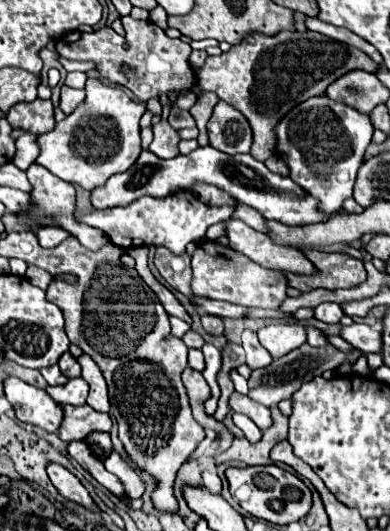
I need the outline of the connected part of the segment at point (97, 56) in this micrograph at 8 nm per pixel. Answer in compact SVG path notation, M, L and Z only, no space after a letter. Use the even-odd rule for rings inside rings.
M123 17L123 29L125 33L119 35L115 29L111 27L101 27L93 33L81 33L81 39L75 43L65 43L65 41L57 41L57 51L61 57L67 57L71 61L91 61L95 63L95 69L99 71L99 75L109 81L109 83L117 83L127 87L139 101L149 101L149 99L159 99L159 95L169 95L169 93L189 93L195 85L197 85L197 75L189 63L189 55L191 55L191 45L181 41L181 39L171 39L165 35L165 31L161 27L157 27L151 21L137 21L133 17ZM151 57L159 57L159 65L151 63Z

